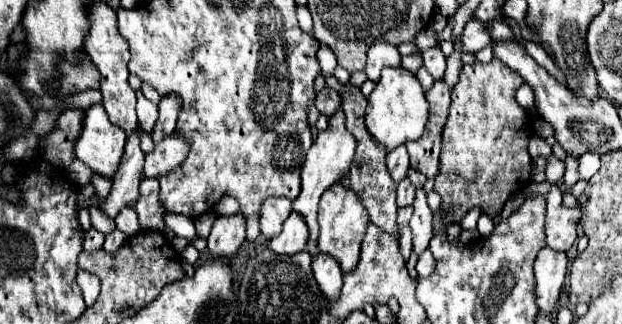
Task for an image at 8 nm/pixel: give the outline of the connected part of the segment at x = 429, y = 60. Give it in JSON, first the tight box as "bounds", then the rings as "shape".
{"bounds":[421,46,447,80],"shape":[[[433,46],[433,48],[425,50],[421,56],[423,56],[423,66],[431,72],[431,76],[433,76],[435,80],[439,80],[439,78],[443,76],[445,68],[447,68],[447,58],[445,58],[445,54],[441,52],[441,48],[439,48],[439,46]]]}

